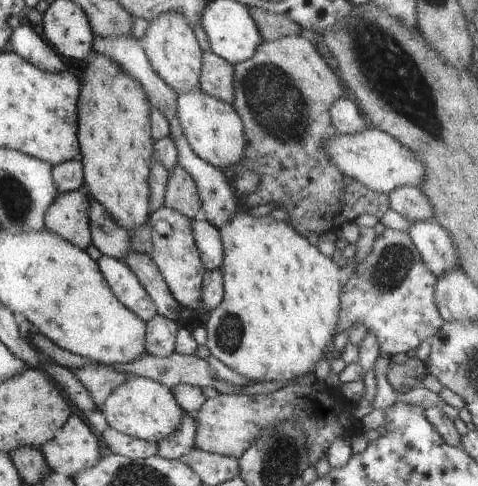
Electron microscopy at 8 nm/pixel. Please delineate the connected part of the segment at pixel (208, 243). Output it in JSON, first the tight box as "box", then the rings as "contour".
{"box":[191,219,224,271],"contour":[[[191,219],[191,221],[194,240],[204,268],[206,271],[220,269],[224,260],[224,248],[219,229],[212,226],[206,219]]]}

